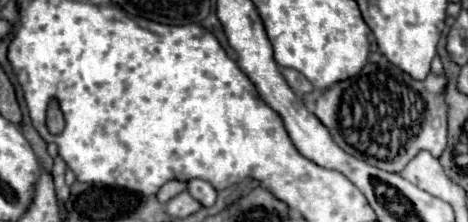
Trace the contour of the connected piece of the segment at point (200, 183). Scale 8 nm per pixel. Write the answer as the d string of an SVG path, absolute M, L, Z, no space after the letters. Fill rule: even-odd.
M190 180L188 182L188 192L202 204L202 206L212 206L216 200L216 190L210 182L206 180Z

